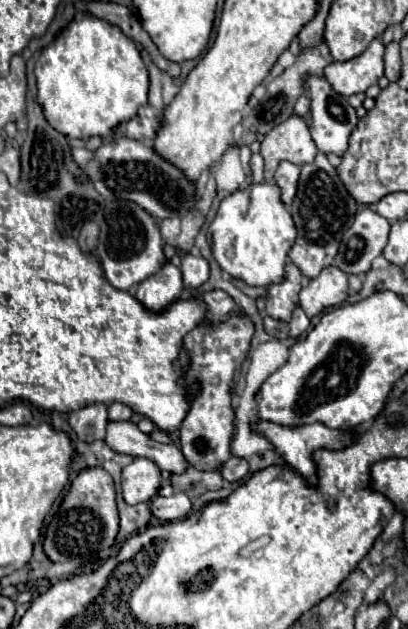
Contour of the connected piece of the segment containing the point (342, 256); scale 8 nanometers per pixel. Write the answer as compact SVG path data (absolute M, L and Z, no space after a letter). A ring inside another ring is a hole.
M372 209L358 211L352 227L344 233L334 265L344 273L368 273L372 261L382 253L388 241L390 223Z

